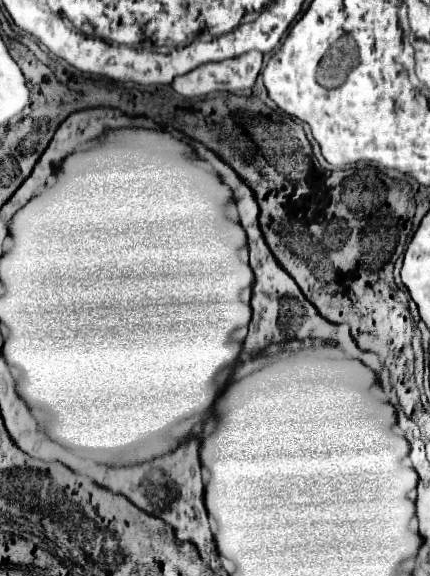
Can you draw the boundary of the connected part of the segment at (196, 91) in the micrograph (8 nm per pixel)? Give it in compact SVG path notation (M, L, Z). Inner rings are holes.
M253 50L237 58L227 58L223 62L201 64L193 72L177 76L171 86L181 96L189 96L189 98L203 96L215 90L225 90L225 92L249 90L257 80L261 62L263 62L263 54Z

